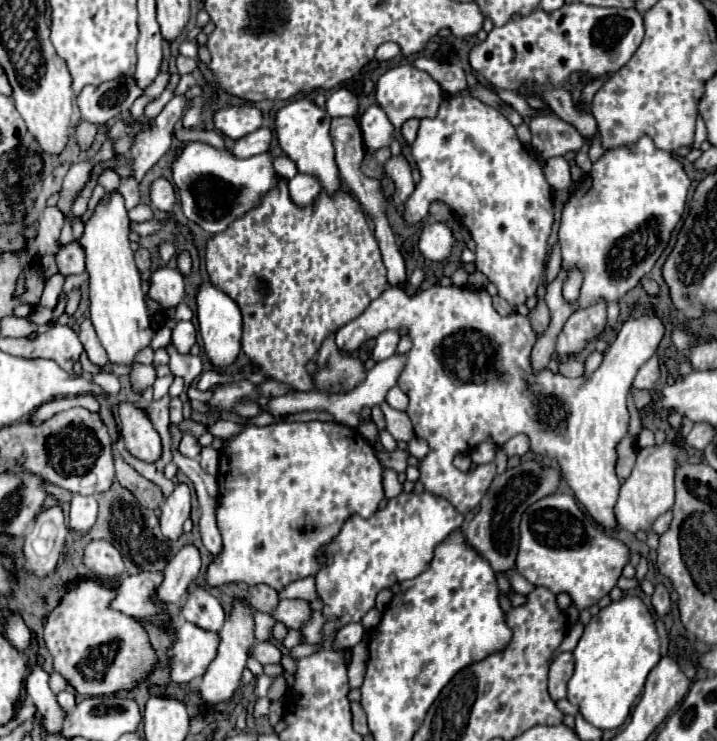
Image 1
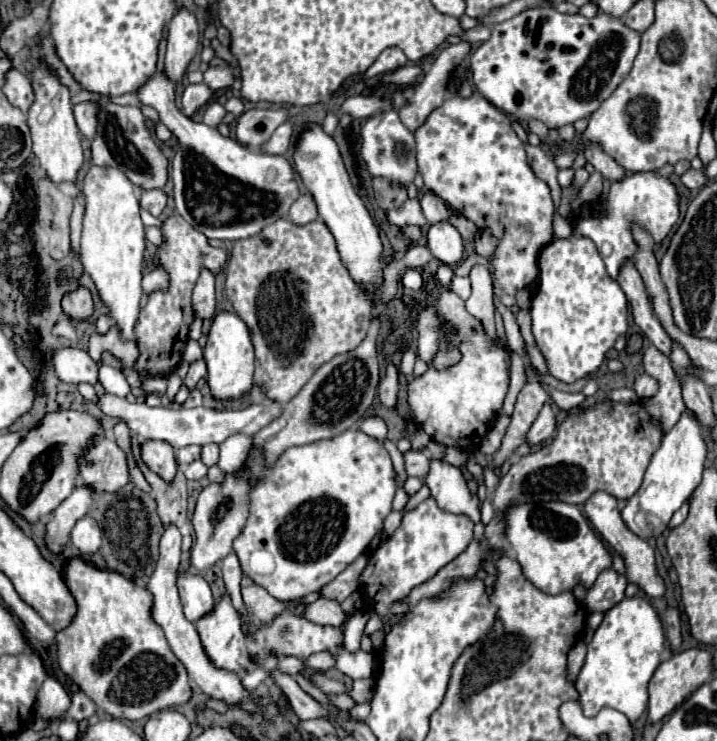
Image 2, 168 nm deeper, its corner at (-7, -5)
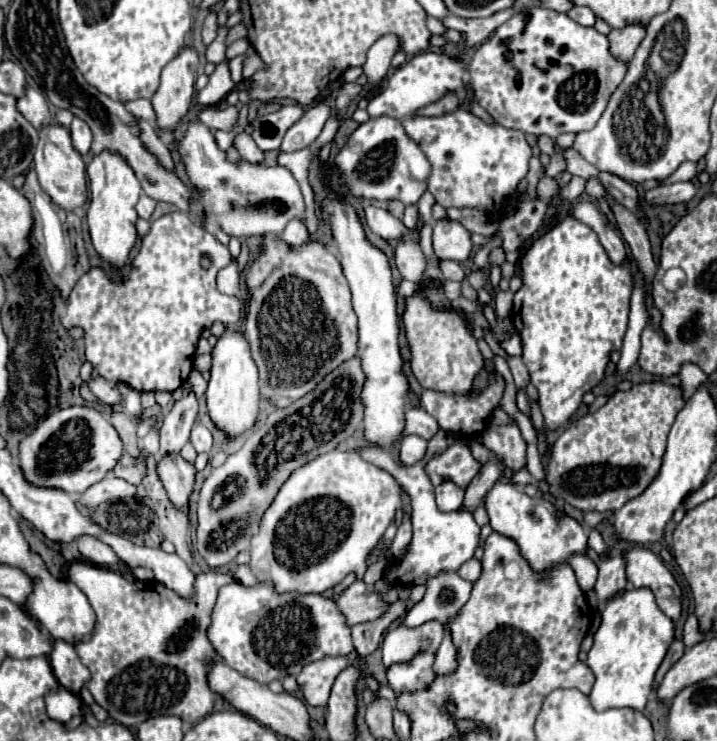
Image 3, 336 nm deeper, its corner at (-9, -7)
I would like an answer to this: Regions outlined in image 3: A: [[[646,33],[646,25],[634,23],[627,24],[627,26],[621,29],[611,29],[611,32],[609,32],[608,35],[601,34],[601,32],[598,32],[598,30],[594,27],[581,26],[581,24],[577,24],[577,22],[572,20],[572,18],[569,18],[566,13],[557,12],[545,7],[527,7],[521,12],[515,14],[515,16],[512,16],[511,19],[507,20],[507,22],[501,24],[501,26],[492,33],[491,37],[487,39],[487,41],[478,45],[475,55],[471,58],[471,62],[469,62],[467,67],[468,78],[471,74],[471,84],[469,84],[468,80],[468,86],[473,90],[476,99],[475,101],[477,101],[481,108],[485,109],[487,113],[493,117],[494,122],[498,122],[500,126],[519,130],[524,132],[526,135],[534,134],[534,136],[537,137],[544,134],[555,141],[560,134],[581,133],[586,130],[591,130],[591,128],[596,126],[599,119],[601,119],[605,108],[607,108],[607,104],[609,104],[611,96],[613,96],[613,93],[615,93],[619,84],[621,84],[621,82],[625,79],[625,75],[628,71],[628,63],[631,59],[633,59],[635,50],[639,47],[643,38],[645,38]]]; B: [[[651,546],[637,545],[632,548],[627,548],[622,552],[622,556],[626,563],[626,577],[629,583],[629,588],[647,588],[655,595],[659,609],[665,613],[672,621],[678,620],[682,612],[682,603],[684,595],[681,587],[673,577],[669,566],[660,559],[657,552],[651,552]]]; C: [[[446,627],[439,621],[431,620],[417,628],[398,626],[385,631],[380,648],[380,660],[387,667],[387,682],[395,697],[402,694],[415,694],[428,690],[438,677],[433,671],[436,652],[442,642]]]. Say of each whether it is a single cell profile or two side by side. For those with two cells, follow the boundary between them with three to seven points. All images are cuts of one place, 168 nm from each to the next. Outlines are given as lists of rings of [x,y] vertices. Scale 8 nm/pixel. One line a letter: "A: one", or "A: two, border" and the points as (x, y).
A: two, border (608, 35), (607, 41), (610, 51), (621, 60), (628, 62)
B: one
C: two, border (435, 653), (421, 650), (408, 661), (397, 662), (387, 667)

